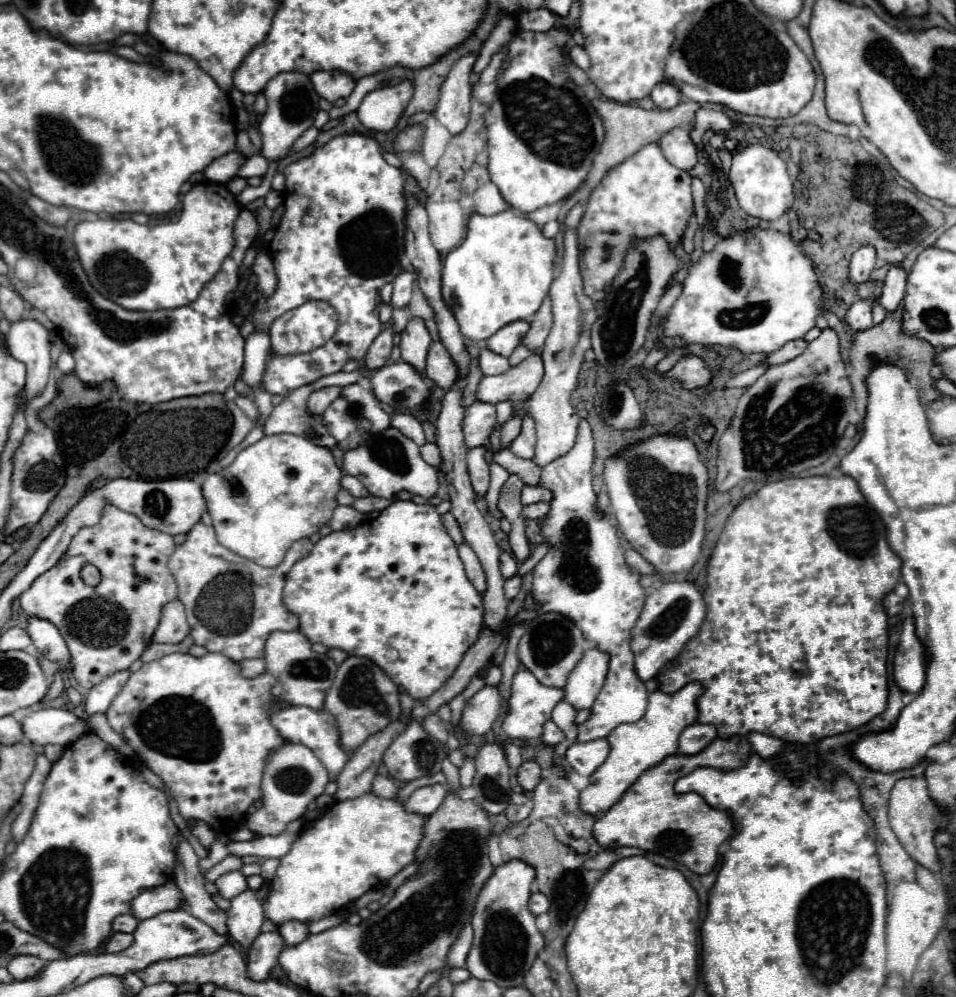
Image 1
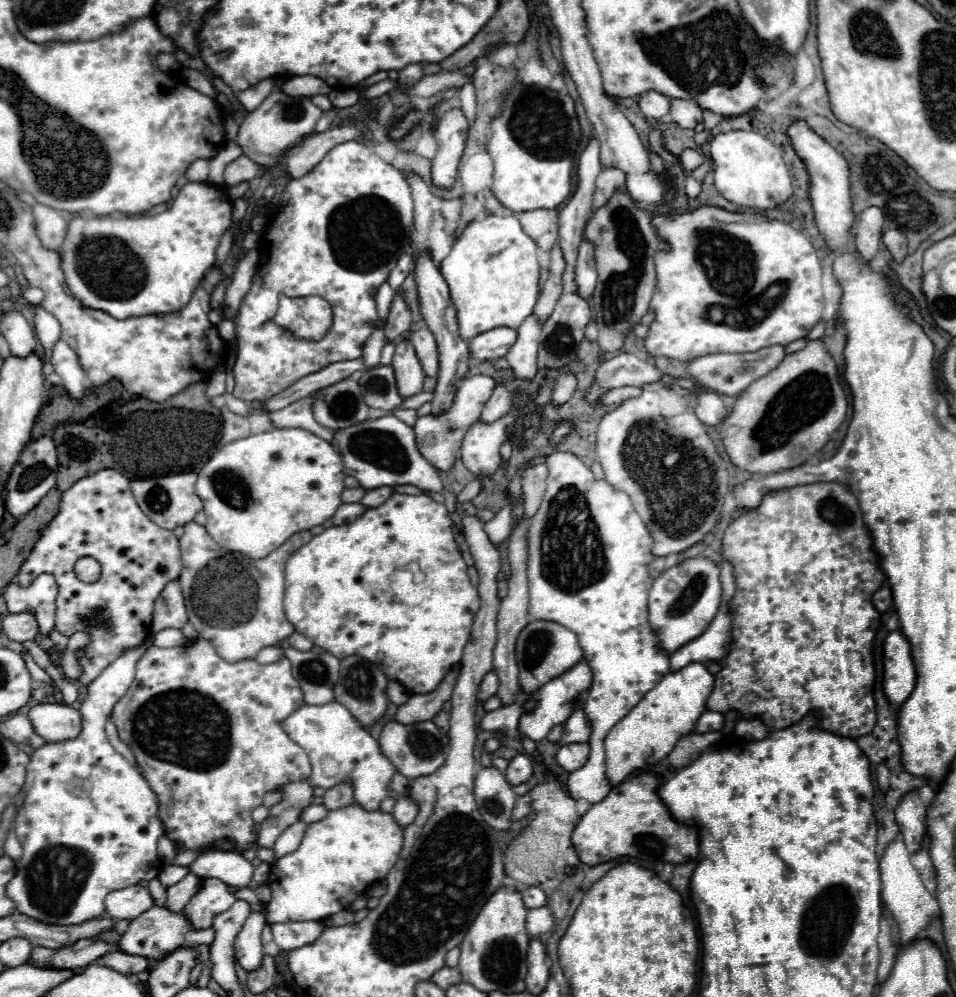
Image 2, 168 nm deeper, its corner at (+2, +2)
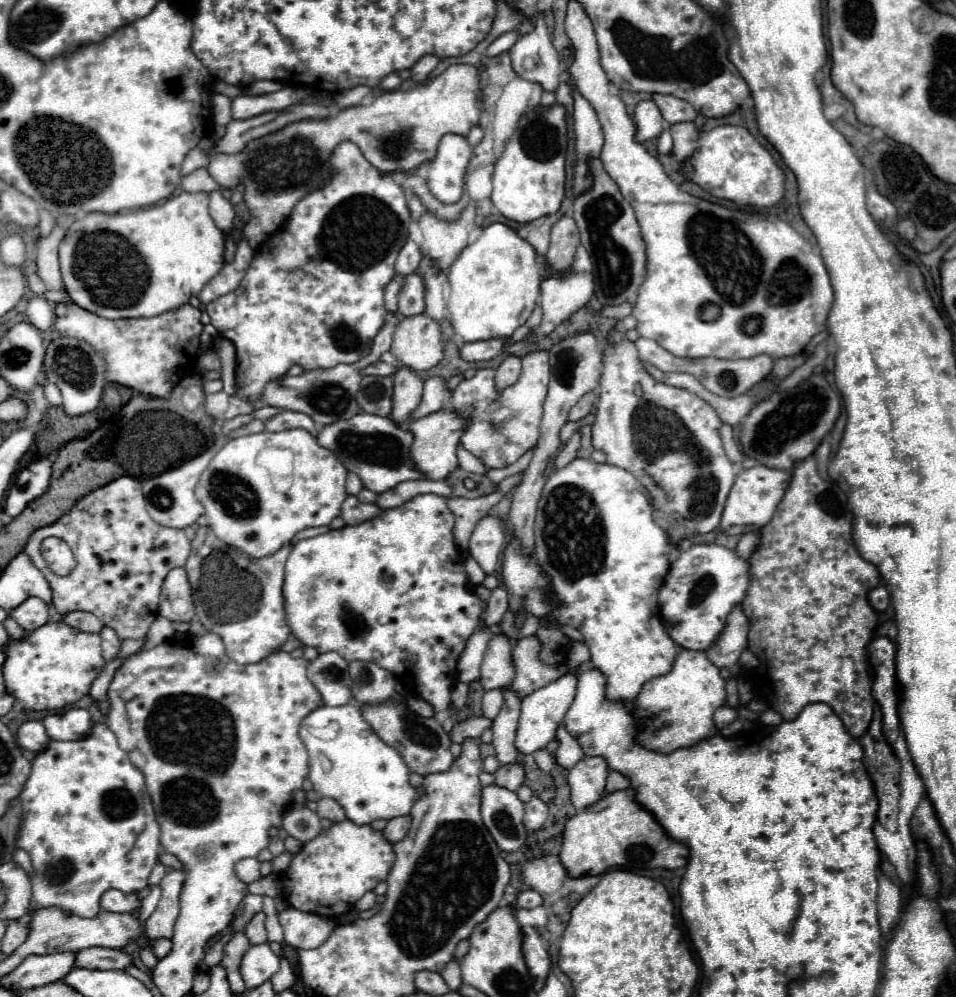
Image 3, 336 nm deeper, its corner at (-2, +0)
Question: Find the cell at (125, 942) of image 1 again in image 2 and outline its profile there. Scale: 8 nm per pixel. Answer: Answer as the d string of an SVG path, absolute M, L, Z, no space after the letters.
M94 937L88 941L78 941L72 949L60 949L60 953L48 953L48 949L34 949L30 963L36 965L54 965L60 969L84 969L90 963L104 957L112 951L112 945Z

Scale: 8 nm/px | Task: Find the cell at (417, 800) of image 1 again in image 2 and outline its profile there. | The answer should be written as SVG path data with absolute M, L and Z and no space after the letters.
M402 795L402 797L398 797L392 815L400 827L408 827L414 821L414 817L418 815L418 805L410 795Z

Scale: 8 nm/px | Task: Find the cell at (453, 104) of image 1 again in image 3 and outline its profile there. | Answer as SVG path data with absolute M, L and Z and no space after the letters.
M444 135L436 159L428 167L428 187L442 203L456 203L462 197L464 175L468 171L472 149L466 137Z

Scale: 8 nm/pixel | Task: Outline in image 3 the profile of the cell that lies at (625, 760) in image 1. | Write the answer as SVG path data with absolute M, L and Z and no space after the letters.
M682 649L666 675L650 679L634 703L634 715L642 721L644 729L638 741L660 753L670 753L680 747L692 747L702 739L718 733L712 715L726 703L726 681L720 677L718 667L706 657L704 651Z

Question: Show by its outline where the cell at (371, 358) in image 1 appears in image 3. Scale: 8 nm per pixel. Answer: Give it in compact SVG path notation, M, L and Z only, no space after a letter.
M410 273L404 277L402 291L398 295L398 311L404 317L424 311L424 277L420 273Z

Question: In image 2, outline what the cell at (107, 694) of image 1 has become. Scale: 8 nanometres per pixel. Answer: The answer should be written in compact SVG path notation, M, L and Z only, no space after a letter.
M140 645L136 649L128 649L128 653L122 653L112 665L108 665L98 677L96 681L92 681L88 685L88 693L82 701L82 707L80 707L80 713L82 713L82 733L80 737L72 739L72 741L60 741L60 743L46 743L44 747L36 749L32 759L30 759L30 765L28 765L28 775L26 775L26 783L22 787L22 791L26 793L26 801L24 805L20 807L20 813L14 821L14 829L16 829L16 835L18 835L18 841L22 843L22 849L24 849L24 855L16 861L16 875L14 879L6 885L6 895L14 901L16 905L16 911L22 913L22 915L28 915L36 921L42 921L42 923L48 923L48 925L80 925L92 917L102 917L106 913L106 907L104 907L104 899L108 893L116 891L116 889L124 889L124 887L130 887L130 885L138 885L138 883L146 883L146 881L152 881L158 877L160 873L160 867L162 867L162 861L158 857L158 851L156 851L156 845L158 845L158 839L164 835L164 823L158 815L158 797L156 793L150 789L148 781L142 777L140 771L136 771L120 753L114 751L114 747L108 743L108 737L106 737L106 721L110 719L112 715L112 709L114 705L124 697L124 693L130 689L132 685L132 679L134 679L134 669L136 669L136 663L138 659L144 655L146 647Z

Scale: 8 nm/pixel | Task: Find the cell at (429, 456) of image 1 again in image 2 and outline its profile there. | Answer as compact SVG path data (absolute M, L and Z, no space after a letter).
M472 375L472 377L466 377L464 381L460 381L458 385L458 395L454 399L454 405L442 413L442 415L426 415L426 417L420 417L414 425L414 431L418 433L416 437L416 443L418 443L418 449L420 453L440 471L448 471L454 461L456 461L456 455L458 455L458 449L460 449L460 443L462 443L462 437L464 433L470 429L472 423L478 421L480 413L482 413L482 407L484 403L492 397L494 393L494 387L498 383L488 377L488 375Z

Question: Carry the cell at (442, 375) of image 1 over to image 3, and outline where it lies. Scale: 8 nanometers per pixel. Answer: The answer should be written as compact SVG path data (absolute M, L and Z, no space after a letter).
M426 313L404 317L396 329L390 353L400 365L410 367L416 373L438 365L444 357L442 331L438 321Z

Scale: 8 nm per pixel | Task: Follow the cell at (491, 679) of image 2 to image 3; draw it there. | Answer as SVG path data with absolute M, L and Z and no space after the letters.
M494 635L488 641L488 649L482 661L482 677L480 683L486 691L504 689L514 679L514 663L512 663L512 645L506 635Z

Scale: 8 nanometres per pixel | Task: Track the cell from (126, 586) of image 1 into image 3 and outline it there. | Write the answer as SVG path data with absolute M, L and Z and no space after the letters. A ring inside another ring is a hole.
M120 477L106 487L100 487L92 493L88 493L84 499L80 499L72 511L62 515L56 523L36 529L28 543L26 551L36 563L36 567L44 573L52 587L52 603L60 615L80 609L80 611L92 611L104 625L116 629L120 639L140 639L146 637L148 627L158 615L158 601L160 601L160 587L164 583L164 577L172 567L182 567L192 553L188 537L182 529L168 529L152 521L148 511L144 509L144 493L140 489L140 483L134 477ZM46 537L58 537L64 539L70 549L74 551L74 557L78 561L76 569L66 577L56 577L46 561L40 555L40 545Z

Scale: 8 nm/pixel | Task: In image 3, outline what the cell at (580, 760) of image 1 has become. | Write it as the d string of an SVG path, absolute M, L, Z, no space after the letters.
M560 725L556 729L556 741L558 741L558 749L556 749L556 761L558 765L566 767L566 769L572 769L582 757L582 749L580 745L576 743L576 739L564 729L564 725Z

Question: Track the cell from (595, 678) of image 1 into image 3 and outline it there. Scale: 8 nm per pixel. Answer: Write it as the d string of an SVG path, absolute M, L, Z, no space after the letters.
M564 673L556 681L548 683L546 687L526 695L522 699L522 713L518 721L518 731L516 731L516 749L520 753L534 753L538 749L544 749L556 735L556 727L562 723L568 707L572 705L572 699L576 695L576 675L574 673Z

